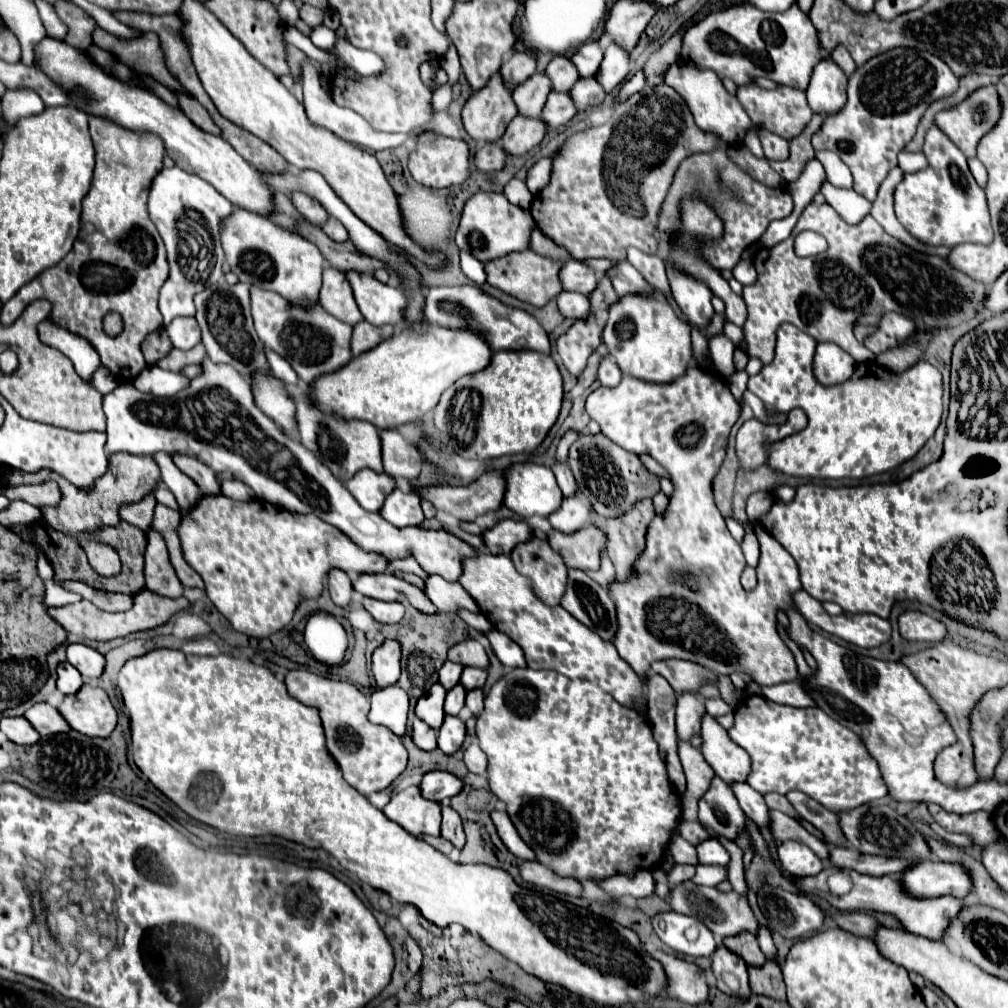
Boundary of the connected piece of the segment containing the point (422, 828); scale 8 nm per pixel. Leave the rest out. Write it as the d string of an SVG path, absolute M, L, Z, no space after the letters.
M408 786L392 794L390 802L384 806L384 814L414 836L440 836L440 804L426 800L418 786Z

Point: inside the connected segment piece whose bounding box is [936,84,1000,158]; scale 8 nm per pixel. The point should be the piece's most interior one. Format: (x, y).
(965, 123)

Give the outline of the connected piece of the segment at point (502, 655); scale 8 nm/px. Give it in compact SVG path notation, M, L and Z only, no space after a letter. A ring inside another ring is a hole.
M492 628L486 632L486 638L488 638L494 654L498 656L498 660L504 666L508 666L508 668L524 668L526 666L520 646L514 640L510 640L506 634L500 634L496 628Z

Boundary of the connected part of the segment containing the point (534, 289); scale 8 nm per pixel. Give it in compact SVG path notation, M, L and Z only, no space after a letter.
M522 250L522 252L514 252L510 256L488 262L486 274L488 274L490 286L494 286L494 288L498 288L498 290L522 300L522 302L528 302L536 308L542 308L564 290L560 286L560 276L558 276L562 266L564 266L562 260L552 260L546 256L540 256L534 250Z

